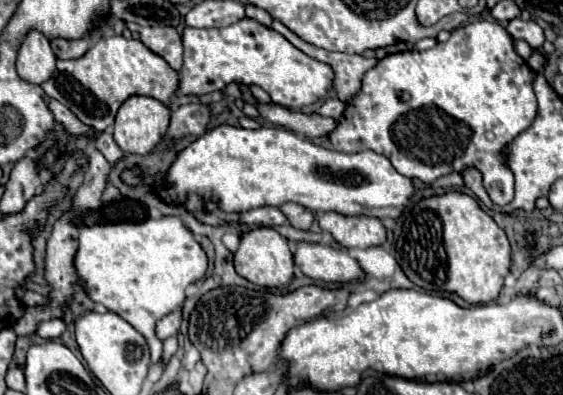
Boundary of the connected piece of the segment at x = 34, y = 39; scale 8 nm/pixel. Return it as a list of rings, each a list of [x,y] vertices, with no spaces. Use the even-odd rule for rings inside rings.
[[[31,30],[19,48],[17,74],[29,84],[43,84],[55,72],[55,54],[51,52],[49,40]]]

